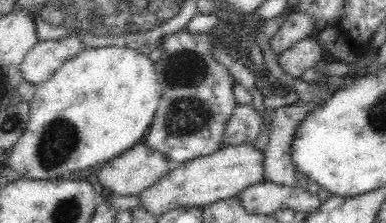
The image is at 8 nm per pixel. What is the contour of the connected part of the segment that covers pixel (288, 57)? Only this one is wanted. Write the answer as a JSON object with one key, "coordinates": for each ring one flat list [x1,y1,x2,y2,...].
{"coordinates":[[311,37,295,42,277,55,281,69,295,79,301,77,307,69,317,65,323,59,325,57,321,51,321,45,317,43,317,39,311,39]]}

